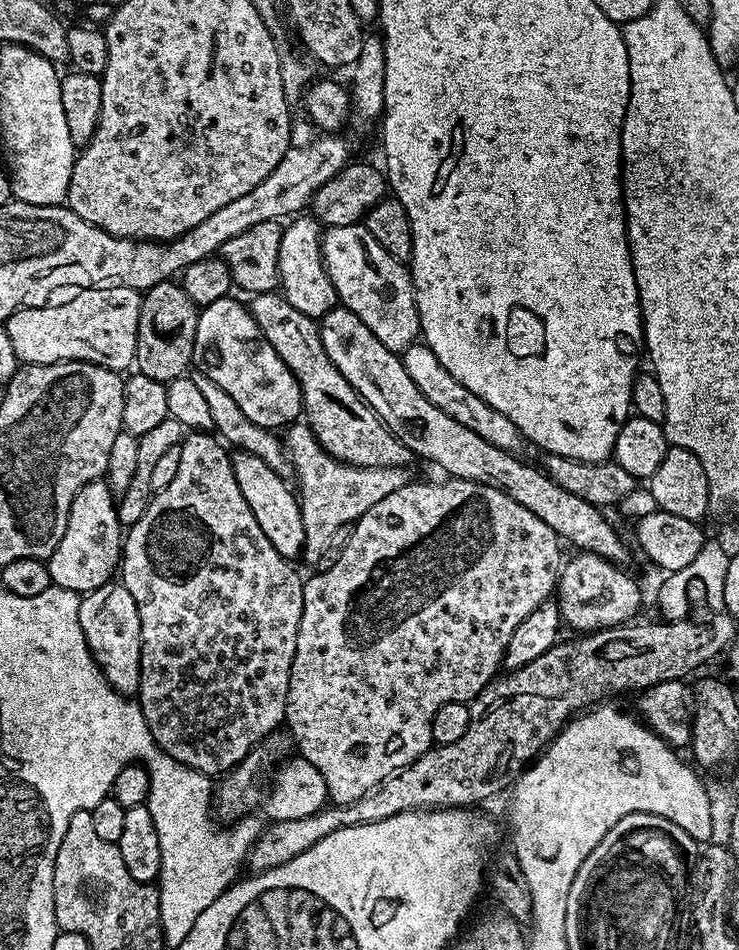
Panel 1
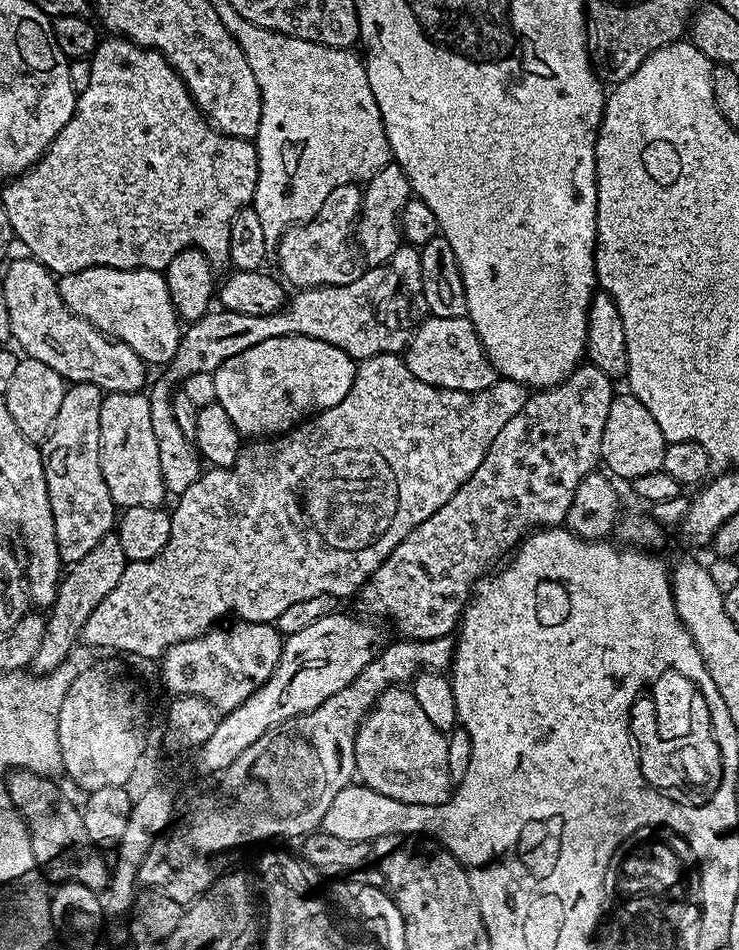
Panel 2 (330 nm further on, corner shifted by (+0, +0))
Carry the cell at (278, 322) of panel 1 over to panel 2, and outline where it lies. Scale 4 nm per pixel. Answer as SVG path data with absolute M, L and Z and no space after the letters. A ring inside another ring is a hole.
M120 32L101 35L98 50L91 63L90 90L86 90L86 94L77 99L76 108L72 111L70 122L62 134L60 145L56 147L56 155L24 188L29 187L25 190L24 197L14 204L19 239L25 240L50 267L57 268L60 274L79 272L160 274L180 253L199 251L206 258L215 283L222 286L230 276L237 275L238 272L234 258L234 234L238 222L242 222L244 216L253 213L260 197L261 184L264 181L264 149L253 137L237 135L212 116L204 101L200 99L199 93L196 92L191 77L177 64L170 52L141 42L133 35L127 35L123 36Z

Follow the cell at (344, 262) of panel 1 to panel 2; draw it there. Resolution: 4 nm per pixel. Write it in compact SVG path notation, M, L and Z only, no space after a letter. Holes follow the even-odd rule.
M421 315L408 333L398 352L400 361L426 386L434 386L451 392L469 392L489 383L490 371L483 363L468 321L460 316Z

